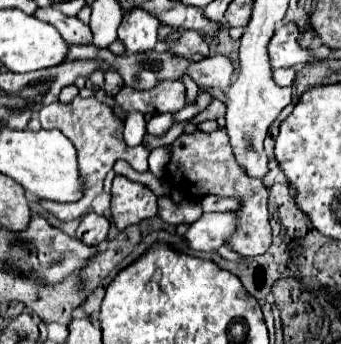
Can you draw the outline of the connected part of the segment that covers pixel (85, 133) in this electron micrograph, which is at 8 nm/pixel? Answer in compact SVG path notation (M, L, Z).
M75 98L71 104L61 104L61 102L53 102L49 106L43 106L39 112L39 120L41 120L41 128L59 128L77 148L77 162L79 162L79 178L83 180L83 196L77 202L49 202L49 200L39 200L39 204L53 214L55 218L59 218L61 222L69 222L75 218L81 218L83 214L87 214L91 210L91 202L95 196L99 196L103 192L103 180L105 174L113 168L113 164L117 160L125 160L129 162L137 172L147 172L147 156L149 156L149 148L141 146L127 146L123 140L123 120L115 114L115 110L99 100L91 98Z

